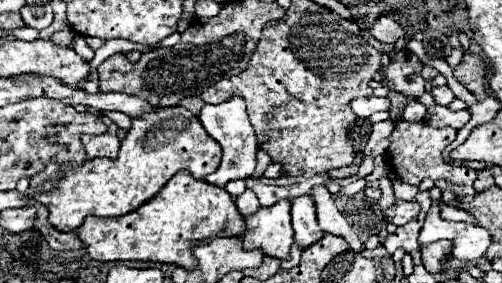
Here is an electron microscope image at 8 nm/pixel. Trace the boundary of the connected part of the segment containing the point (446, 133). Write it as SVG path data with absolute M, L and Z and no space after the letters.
M406 121L396 123L396 129L390 137L390 147L388 147L388 157L392 163L394 175L412 185L418 185L424 177L430 177L434 181L448 179L456 185L472 185L476 179L476 171L472 171L468 167L454 167L454 165L446 163L446 159L444 159L446 149L454 139L456 139L456 131L450 127L432 129L432 127L424 125L422 121L420 123L406 123Z

